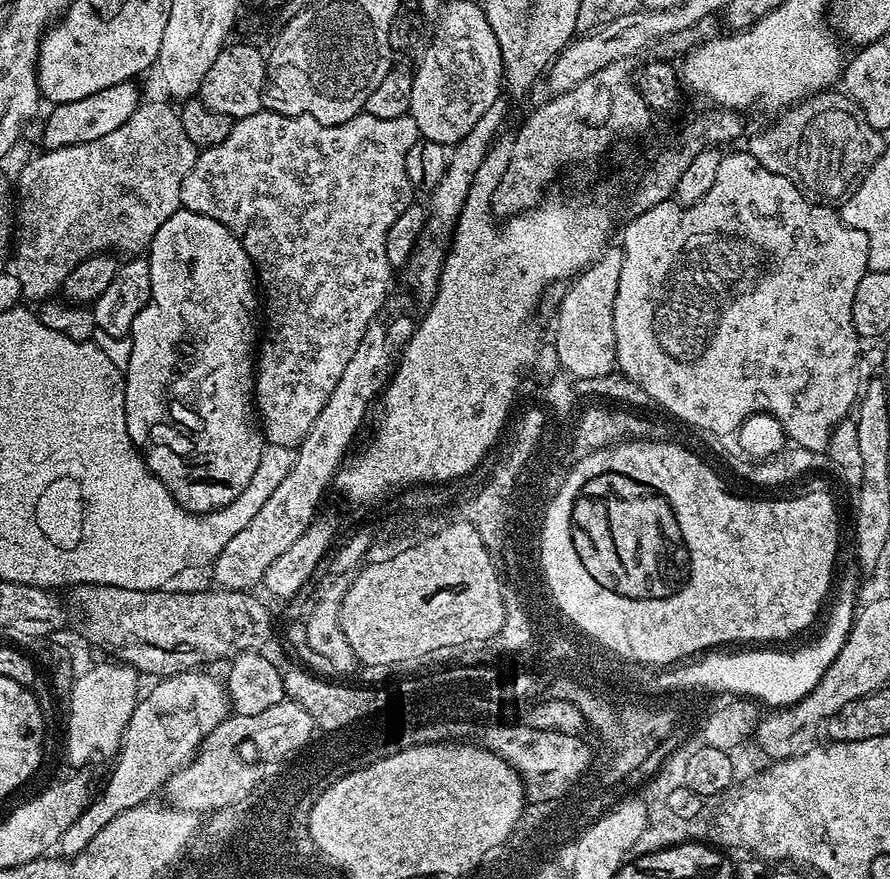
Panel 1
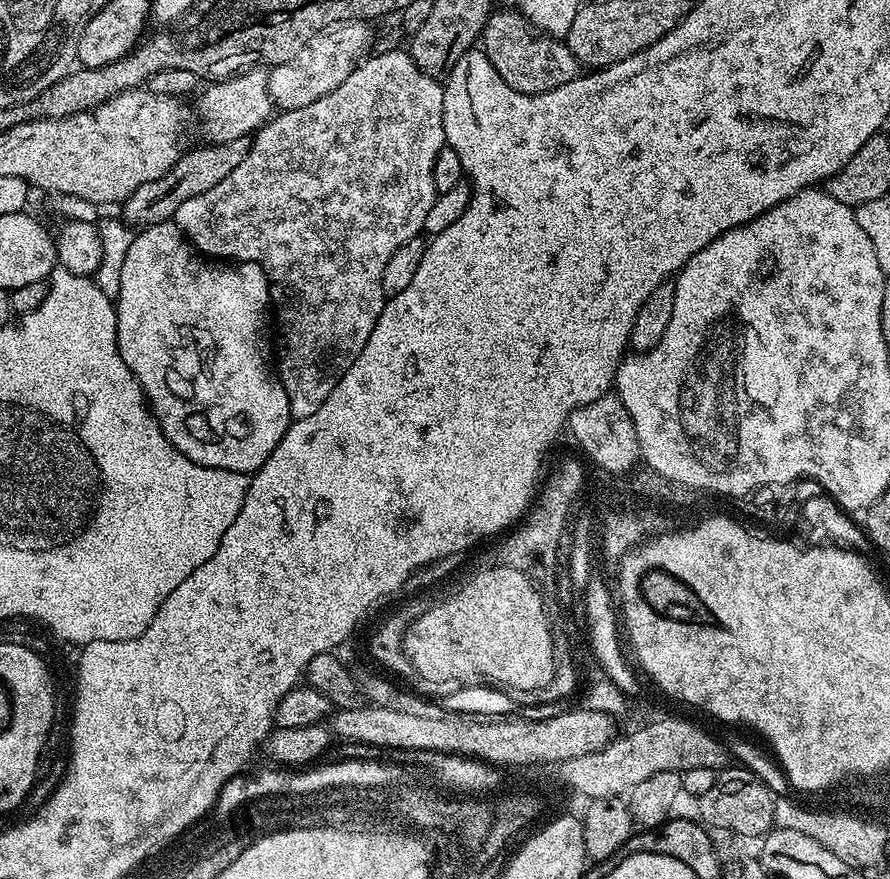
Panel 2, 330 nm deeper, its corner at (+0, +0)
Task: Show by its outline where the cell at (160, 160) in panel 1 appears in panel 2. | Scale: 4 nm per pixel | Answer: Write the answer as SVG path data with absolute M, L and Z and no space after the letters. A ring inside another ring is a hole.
M245 70L231 76L229 80L209 83L199 96L200 128L204 131L204 136L208 139L205 141L209 145L225 144L243 136L251 137L268 123L274 112L272 96L268 92L268 78L260 70Z

